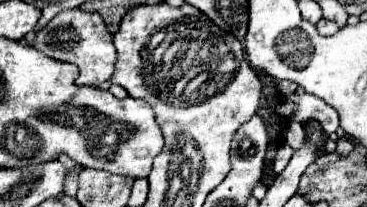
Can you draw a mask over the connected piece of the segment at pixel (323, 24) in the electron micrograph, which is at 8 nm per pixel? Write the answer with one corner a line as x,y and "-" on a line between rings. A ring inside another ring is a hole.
320,19
316,23
316,29
318,29
320,35
334,35
334,33
340,31
340,25
334,23
334,21
328,21
328,19

